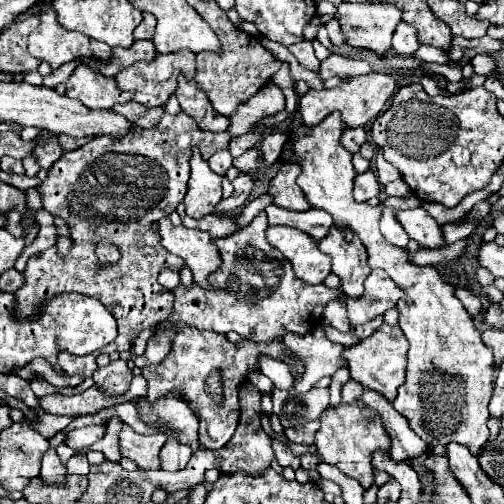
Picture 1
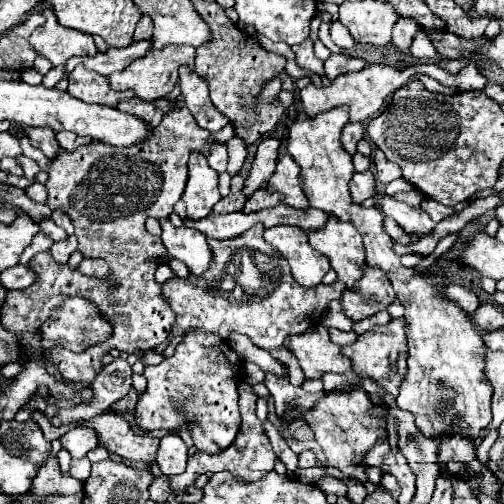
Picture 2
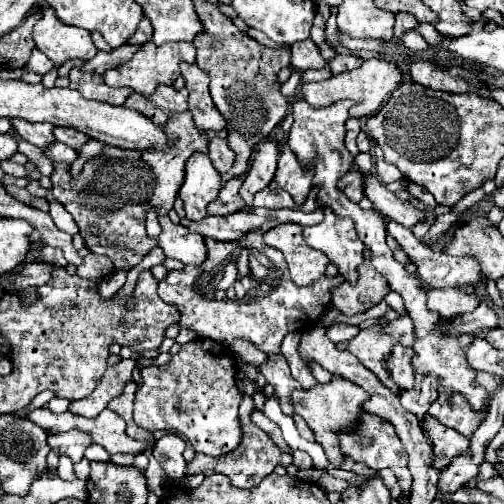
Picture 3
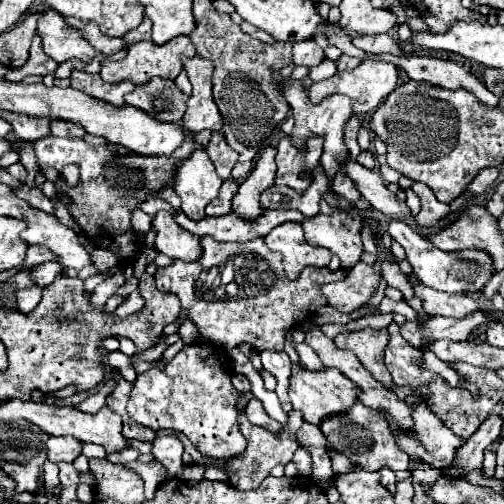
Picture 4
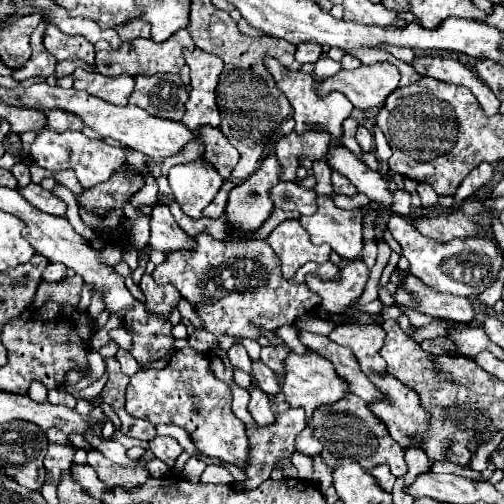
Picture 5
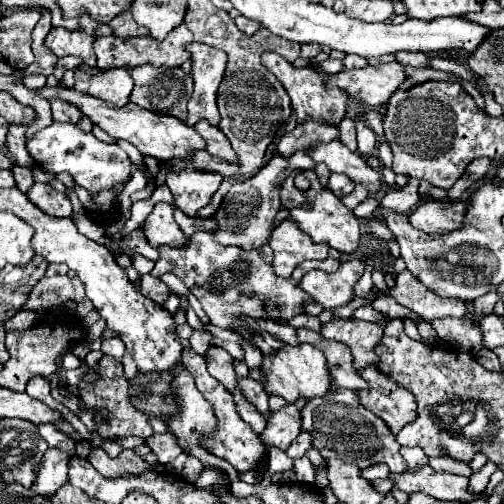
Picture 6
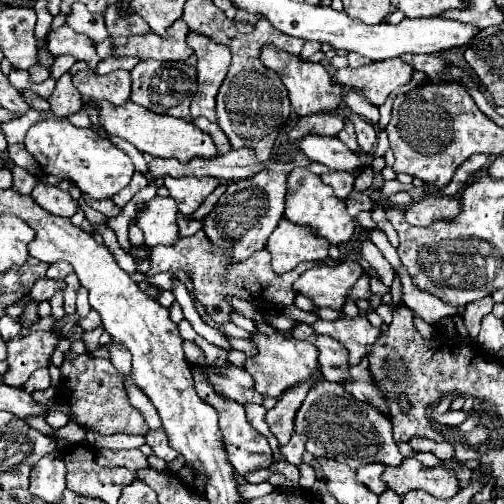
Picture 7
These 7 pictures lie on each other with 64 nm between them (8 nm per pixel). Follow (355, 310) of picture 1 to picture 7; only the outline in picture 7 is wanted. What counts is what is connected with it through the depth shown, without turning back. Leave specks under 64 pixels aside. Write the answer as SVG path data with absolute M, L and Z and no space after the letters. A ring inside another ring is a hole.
M346 260L334 266L316 264L294 282L294 290L312 300L314 306L332 308L340 312L348 288L360 276L362 276L362 266L358 262Z

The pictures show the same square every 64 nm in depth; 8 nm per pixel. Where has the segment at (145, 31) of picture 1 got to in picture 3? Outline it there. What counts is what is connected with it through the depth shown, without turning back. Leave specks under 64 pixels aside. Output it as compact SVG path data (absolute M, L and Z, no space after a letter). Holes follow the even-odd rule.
M144 16L142 18L142 22L140 22L140 26L138 26L138 30L134 32L134 36L128 40L128 44L144 44L144 42L148 42L148 40L152 40L152 24L150 24L150 20Z

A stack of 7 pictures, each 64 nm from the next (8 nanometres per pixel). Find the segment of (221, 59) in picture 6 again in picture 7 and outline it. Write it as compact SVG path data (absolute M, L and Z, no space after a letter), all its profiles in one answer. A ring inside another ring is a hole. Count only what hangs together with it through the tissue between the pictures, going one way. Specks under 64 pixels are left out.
M190 32L186 40L198 56L198 64L196 64L198 98L194 98L190 104L190 114L192 114L190 118L206 116L210 122L216 122L216 114L214 114L216 94L222 80L228 74L232 54L224 44L218 44L212 38L198 32Z

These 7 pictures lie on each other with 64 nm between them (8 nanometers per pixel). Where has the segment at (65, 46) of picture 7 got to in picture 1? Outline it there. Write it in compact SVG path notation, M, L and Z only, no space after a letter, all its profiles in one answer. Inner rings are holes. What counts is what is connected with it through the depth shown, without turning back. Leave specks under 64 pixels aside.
M54 10L44 12L40 18L40 26L36 28L36 32L32 32L28 40L28 50L32 52L32 56L48 62L52 68L58 68L80 56L92 56L90 38L80 32L62 28L56 20Z

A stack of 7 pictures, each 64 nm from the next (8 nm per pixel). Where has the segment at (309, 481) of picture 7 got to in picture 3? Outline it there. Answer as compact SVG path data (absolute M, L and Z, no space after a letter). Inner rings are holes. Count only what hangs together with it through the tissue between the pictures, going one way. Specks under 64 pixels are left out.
M294 450L292 456L294 456L294 466L296 466L298 470L308 470L308 468L312 468L312 458L310 458L306 452Z

